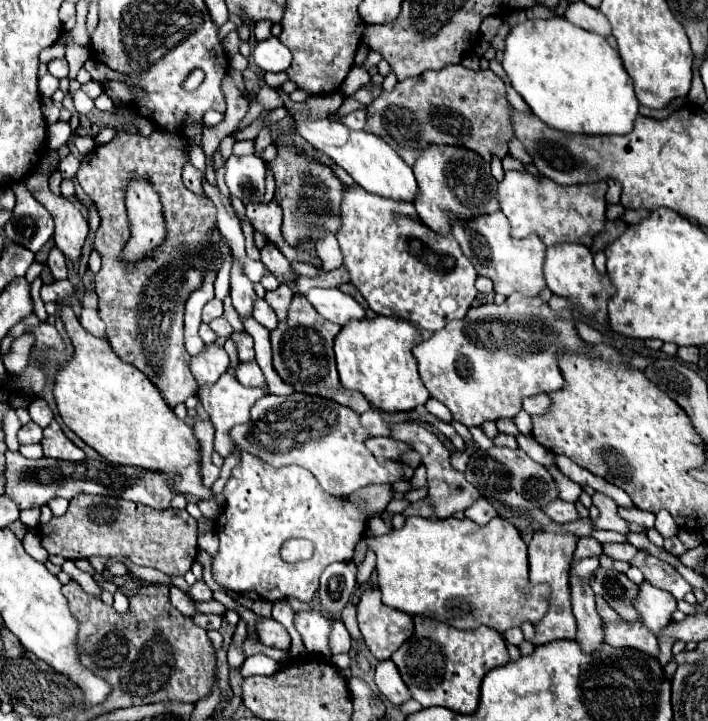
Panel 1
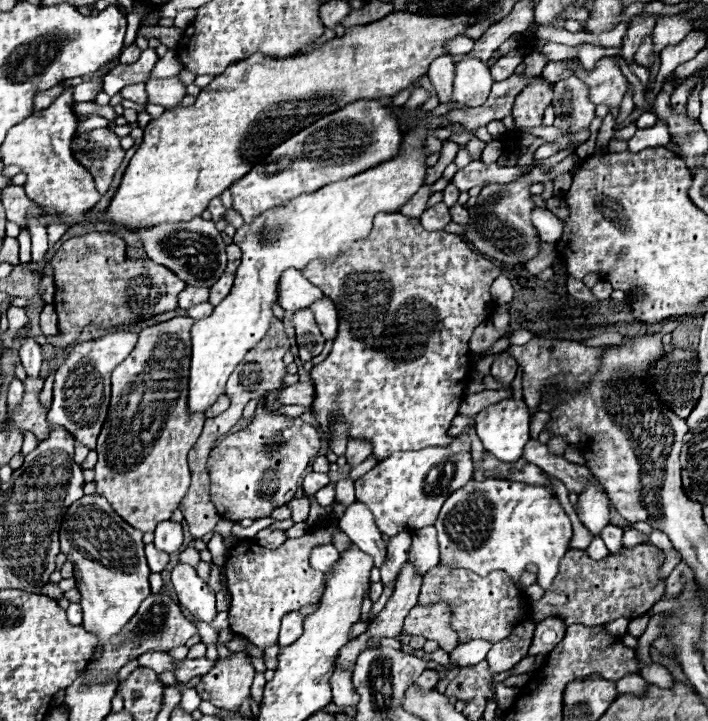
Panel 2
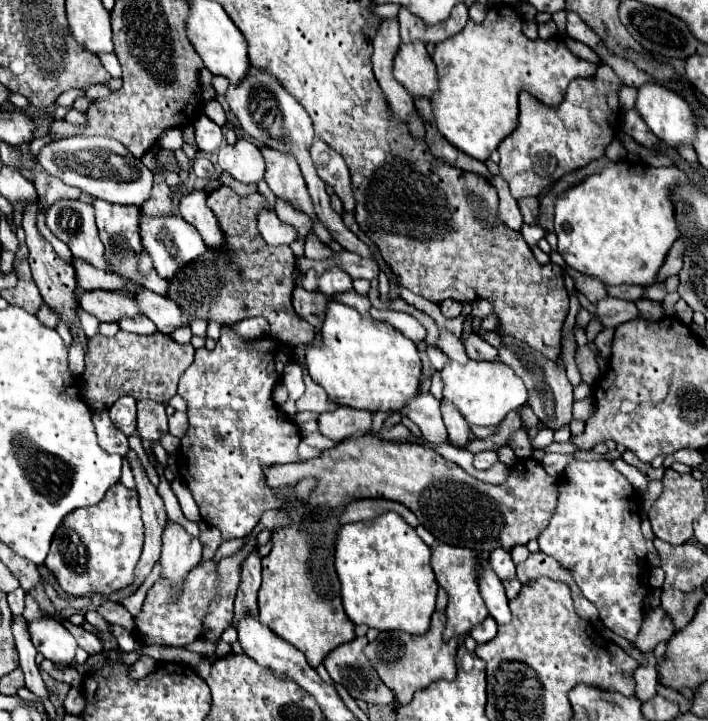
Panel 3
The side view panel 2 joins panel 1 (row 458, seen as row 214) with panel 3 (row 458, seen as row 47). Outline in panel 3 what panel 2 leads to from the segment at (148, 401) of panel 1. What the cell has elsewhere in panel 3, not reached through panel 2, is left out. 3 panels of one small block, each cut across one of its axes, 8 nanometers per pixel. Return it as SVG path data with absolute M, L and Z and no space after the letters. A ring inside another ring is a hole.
M352 436L340 442L336 448L324 450L320 458L296 464L270 466L266 470L266 480L274 490L280 490L286 484L296 484L306 476L318 478L318 486L308 496L304 512L292 514L292 526L278 528L272 534L272 552L262 558L262 586L258 592L258 610L260 622L266 624L282 640L304 652L312 668L318 668L334 648L354 640L354 622L344 614L340 600L340 582L332 560L334 538L338 532L338 516L344 512L352 498L396 500L410 508L418 516L420 524L440 542L472 548L476 552L492 552L496 548L512 550L516 544L528 544L530 540L538 538L538 534L548 526L558 500L556 480L548 476L542 464L534 458L518 460L514 466L510 466L506 482L494 486L472 478L458 464L442 458L428 446L412 442L388 442L378 436Z

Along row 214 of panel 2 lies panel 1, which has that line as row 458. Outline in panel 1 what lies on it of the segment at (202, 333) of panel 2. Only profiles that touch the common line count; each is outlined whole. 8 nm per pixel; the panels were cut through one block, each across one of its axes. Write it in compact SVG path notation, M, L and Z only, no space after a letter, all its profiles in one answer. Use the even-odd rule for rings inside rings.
M294 392L290 396L262 396L252 406L250 422L234 426L230 438L240 452L248 452L266 464L302 466L312 472L324 492L334 496L350 496L362 486L396 482L400 480L400 468L396 462L380 464L374 454L364 446L368 432L360 426L358 414L332 400Z

